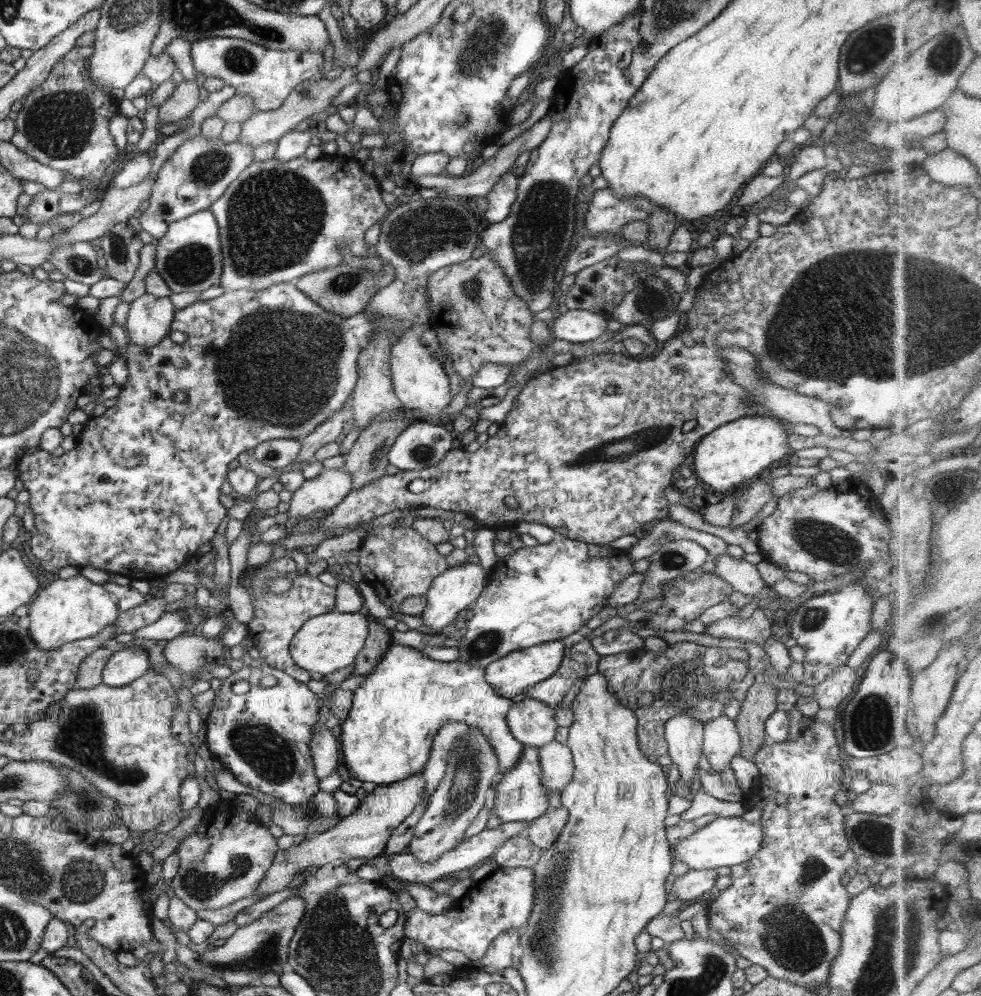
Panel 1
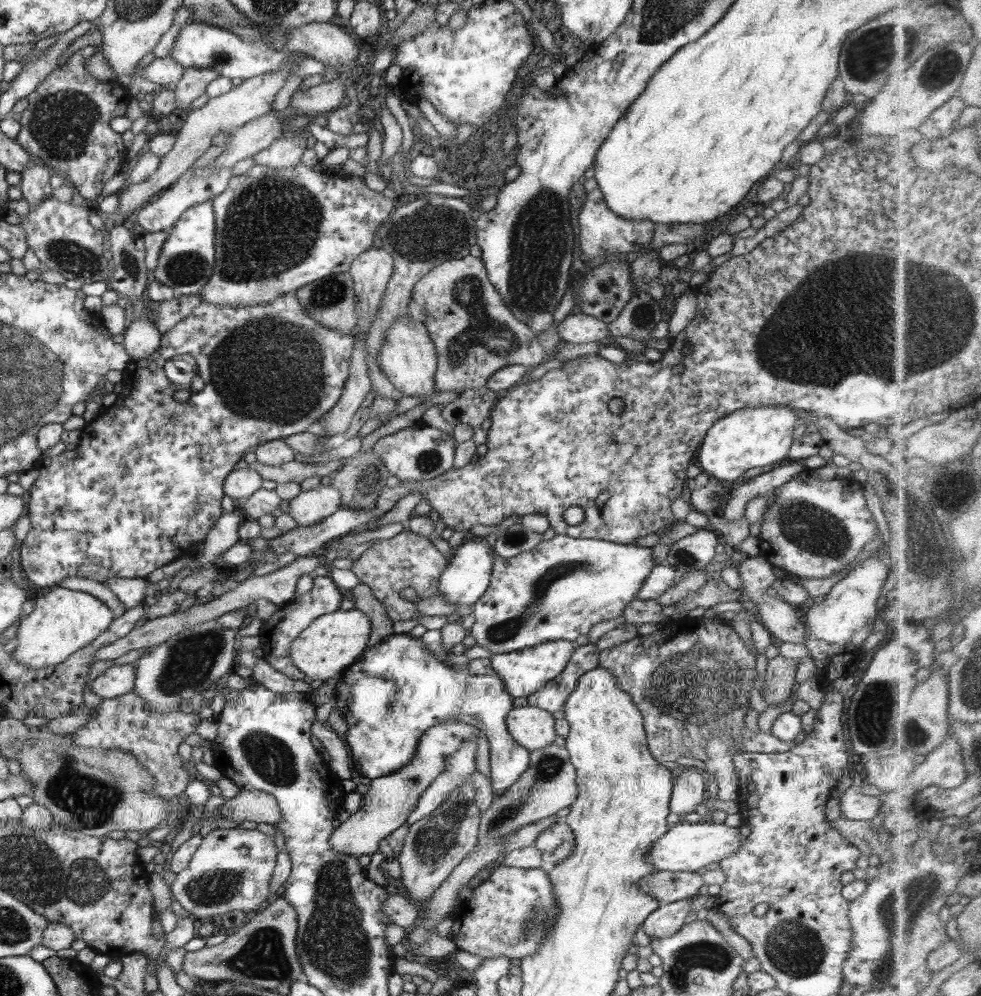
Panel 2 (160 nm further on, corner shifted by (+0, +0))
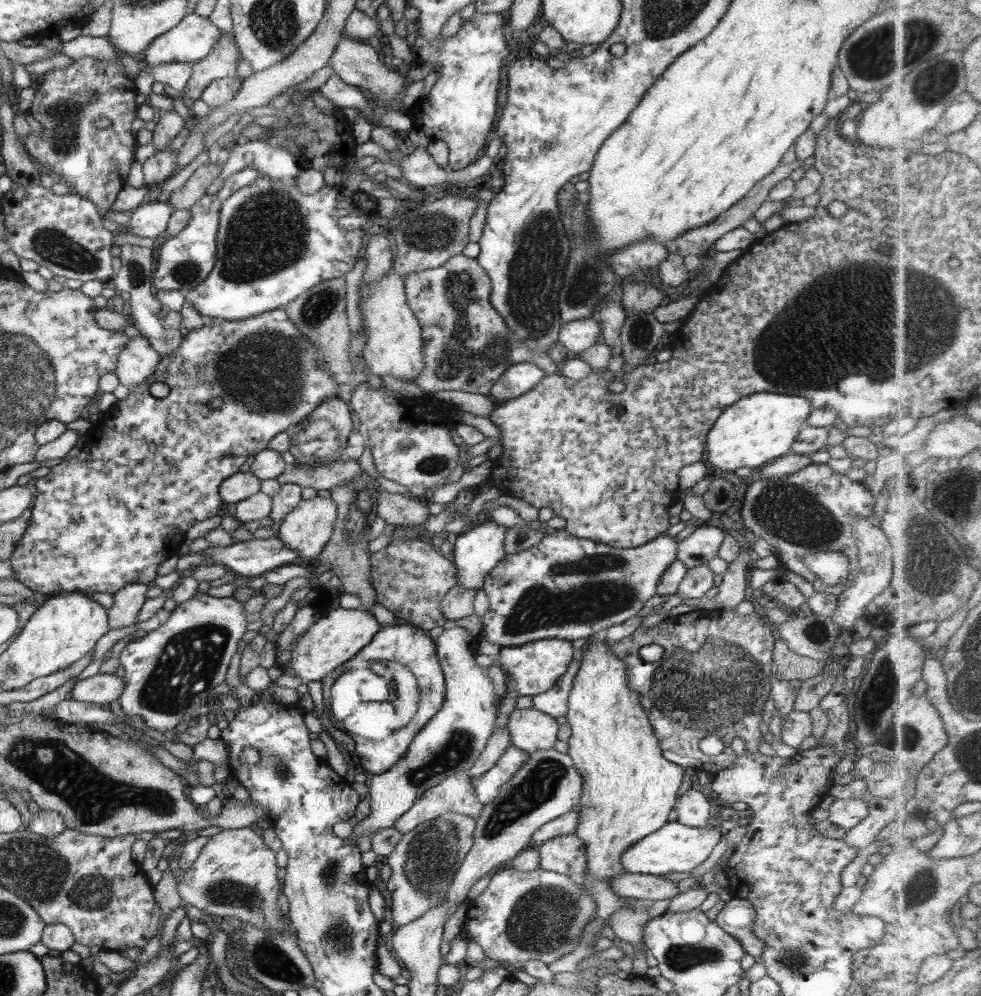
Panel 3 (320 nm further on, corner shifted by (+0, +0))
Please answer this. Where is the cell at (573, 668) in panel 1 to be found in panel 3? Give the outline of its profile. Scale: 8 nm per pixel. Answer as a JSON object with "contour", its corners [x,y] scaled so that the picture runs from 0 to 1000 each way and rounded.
{"contour":[[[583,664],[577,675],[571,679],[568,686],[561,693],[542,699],[542,711],[565,721],[576,719],[579,713],[580,697],[585,680],[591,671],[591,664]]]}

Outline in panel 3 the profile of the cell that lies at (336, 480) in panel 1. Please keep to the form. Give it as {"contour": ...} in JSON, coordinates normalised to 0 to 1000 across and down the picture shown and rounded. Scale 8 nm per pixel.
{"contour":[[[322,497],[316,502],[308,501],[306,506],[287,522],[282,539],[296,552],[301,552],[306,560],[323,560],[336,542],[344,521],[343,505],[337,500]]]}

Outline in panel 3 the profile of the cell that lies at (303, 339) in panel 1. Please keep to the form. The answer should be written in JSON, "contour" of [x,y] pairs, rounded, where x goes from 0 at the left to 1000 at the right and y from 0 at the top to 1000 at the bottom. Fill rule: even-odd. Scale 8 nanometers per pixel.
{"contour":[[[285,309],[282,311],[277,311],[273,314],[265,315],[258,319],[253,319],[251,321],[245,321],[245,322],[228,322],[227,320],[222,319],[208,319],[209,321],[214,321],[213,323],[209,323],[209,326],[204,331],[192,331],[188,332],[188,337],[186,337],[186,344],[183,344],[183,348],[177,352],[174,356],[169,356],[169,358],[165,358],[164,362],[161,365],[161,368],[159,368],[159,372],[157,372],[157,377],[153,379],[153,381],[149,382],[149,385],[143,386],[143,387],[137,387],[131,390],[131,397],[128,399],[128,401],[124,403],[118,402],[118,404],[113,408],[112,411],[106,414],[106,417],[100,421],[100,425],[97,427],[94,426],[92,431],[90,431],[89,435],[87,437],[87,444],[86,448],[83,450],[82,456],[77,458],[76,460],[72,461],[65,461],[65,463],[61,464],[60,466],[57,466],[53,469],[51,469],[51,475],[49,475],[48,478],[45,478],[43,480],[39,480],[34,482],[34,487],[37,491],[37,500],[36,500],[36,507],[33,508],[33,517],[31,518],[30,522],[30,528],[27,531],[27,534],[22,537],[22,540],[19,542],[19,548],[15,550],[14,554],[12,554],[12,558],[8,560],[8,563],[11,564],[12,570],[15,572],[17,576],[18,582],[24,586],[28,590],[31,592],[37,594],[37,595],[43,595],[43,596],[63,596],[63,595],[86,595],[87,597],[92,597],[96,594],[106,594],[110,596],[116,596],[120,594],[120,592],[127,590],[130,588],[130,586],[148,586],[152,587],[155,585],[155,583],[160,579],[160,572],[161,569],[169,562],[171,561],[177,561],[177,558],[181,556],[181,552],[183,552],[183,548],[186,547],[188,543],[188,539],[190,538],[190,533],[193,530],[196,530],[200,524],[206,524],[206,522],[210,522],[211,520],[214,520],[218,517],[220,517],[220,514],[222,511],[228,509],[228,504],[224,500],[223,497],[223,488],[224,485],[229,481],[232,480],[234,477],[241,476],[244,473],[245,468],[249,465],[249,463],[255,459],[255,458],[261,458],[262,455],[267,454],[267,452],[273,451],[273,444],[277,443],[277,440],[280,440],[283,436],[286,436],[286,434],[290,434],[292,432],[295,432],[296,430],[299,430],[300,428],[306,429],[308,424],[310,424],[313,420],[313,418],[330,402],[332,399],[338,399],[344,396],[345,388],[343,387],[343,382],[340,382],[340,379],[334,374],[334,370],[332,370],[332,363],[330,362],[330,366],[328,366],[328,362],[323,361],[323,359],[326,359],[326,352],[304,332],[304,329],[302,329],[302,326],[298,324],[298,321],[294,320],[294,315],[292,314],[291,309]],[[165,384],[167,386],[170,386],[173,389],[173,394],[171,398],[168,400],[158,400],[155,398],[153,393],[153,388],[157,385]],[[215,400],[225,400],[226,409],[224,411],[212,411],[213,402]]]}

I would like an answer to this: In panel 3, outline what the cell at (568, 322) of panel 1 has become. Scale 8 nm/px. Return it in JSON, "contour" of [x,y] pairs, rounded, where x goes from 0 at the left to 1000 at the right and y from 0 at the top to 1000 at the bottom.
{"contour":[[[603,319],[576,324],[571,329],[569,342],[585,358],[606,347],[613,337],[610,323]]]}

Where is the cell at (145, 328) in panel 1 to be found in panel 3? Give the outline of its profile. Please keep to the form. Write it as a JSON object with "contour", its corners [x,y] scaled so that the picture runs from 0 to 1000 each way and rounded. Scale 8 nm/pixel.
{"contour":[[[147,337],[130,339],[130,346],[122,353],[116,377],[122,387],[130,390],[149,385],[161,368],[164,358],[155,350],[153,343]]]}

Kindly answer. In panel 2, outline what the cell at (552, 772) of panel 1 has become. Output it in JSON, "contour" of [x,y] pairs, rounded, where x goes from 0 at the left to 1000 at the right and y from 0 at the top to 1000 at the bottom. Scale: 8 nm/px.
{"contour":[[[566,746],[561,747],[548,753],[539,754],[540,767],[538,771],[528,780],[520,790],[514,794],[505,796],[505,801],[497,813],[490,815],[489,827],[487,833],[487,853],[475,861],[469,868],[459,878],[451,888],[444,893],[444,896],[431,907],[430,920],[428,926],[415,935],[415,943],[418,946],[418,955],[425,950],[430,949],[436,943],[436,935],[440,931],[444,931],[455,922],[461,922],[467,916],[470,910],[470,904],[467,895],[471,890],[477,890],[477,886],[481,884],[490,872],[504,870],[509,865],[512,854],[512,846],[514,842],[532,832],[532,830],[544,825],[559,823],[566,819],[568,815],[575,811],[580,811],[588,801],[588,773],[581,765],[580,755],[577,750],[571,750]]]}

